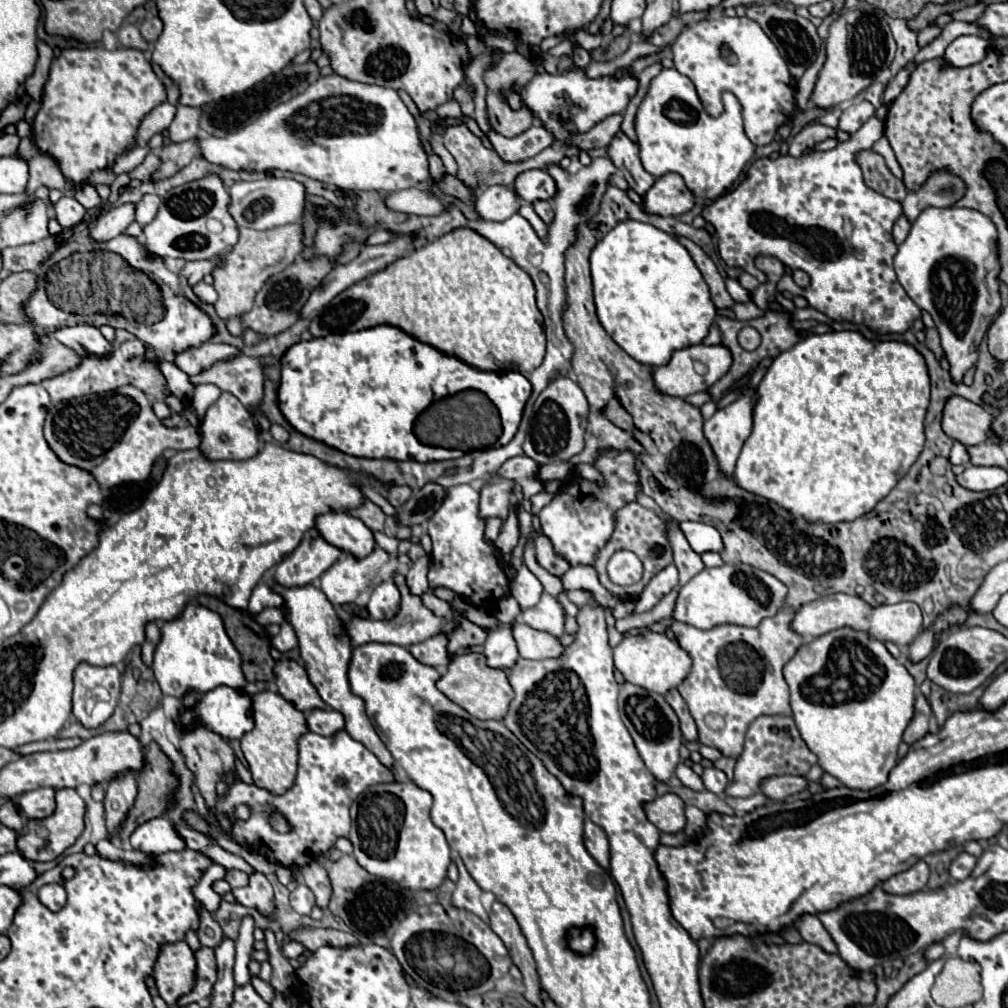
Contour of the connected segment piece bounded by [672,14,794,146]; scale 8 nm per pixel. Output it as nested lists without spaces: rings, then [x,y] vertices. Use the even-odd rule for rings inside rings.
[[[724,14],[720,18],[700,20],[682,30],[682,34],[672,44],[672,54],[674,68],[694,82],[698,96],[710,116],[716,118],[722,112],[724,92],[732,92],[738,98],[742,104],[744,130],[754,146],[770,144],[778,128],[794,114],[794,88],[788,66],[756,20],[746,16],[730,18]],[[720,46],[728,46],[736,56],[736,62],[726,62],[720,58]]]

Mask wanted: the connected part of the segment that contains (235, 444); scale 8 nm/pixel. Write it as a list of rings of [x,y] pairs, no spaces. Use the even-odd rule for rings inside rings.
[[[224,392],[204,414],[200,422],[200,452],[208,460],[246,460],[258,454],[260,440],[258,440],[258,428],[252,420],[252,414],[232,398],[232,394]],[[222,436],[228,438],[228,442],[222,442]]]

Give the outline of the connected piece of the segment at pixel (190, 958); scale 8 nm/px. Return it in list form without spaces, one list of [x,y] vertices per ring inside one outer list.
[[[184,940],[162,944],[152,976],[156,980],[160,996],[168,1006],[172,1006],[172,1002],[180,998],[180,994],[192,990],[194,968],[196,968],[194,952]]]

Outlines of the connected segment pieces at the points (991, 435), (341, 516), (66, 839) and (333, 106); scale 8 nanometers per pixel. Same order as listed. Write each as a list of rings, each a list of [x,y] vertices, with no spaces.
[[[952,396],[944,408],[942,428],[950,438],[962,442],[964,446],[974,446],[986,440],[1004,444],[1004,440],[992,430],[992,422],[994,416],[982,406],[960,396]]]
[[[344,510],[338,512],[326,512],[316,516],[316,526],[314,526],[320,536],[330,542],[332,546],[354,554],[356,558],[368,556],[376,542],[372,538],[372,530],[358,518],[350,516]]]
[[[74,788],[56,790],[56,812],[46,820],[30,820],[28,834],[18,838],[20,852],[30,860],[54,860],[58,858],[68,846],[76,842],[76,838],[84,832],[84,800],[78,796]]]
[[[322,76],[296,98],[228,138],[200,138],[200,154],[232,170],[290,170],[342,190],[396,192],[428,180],[418,126],[398,92],[342,76]]]

